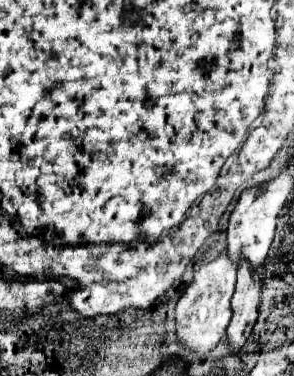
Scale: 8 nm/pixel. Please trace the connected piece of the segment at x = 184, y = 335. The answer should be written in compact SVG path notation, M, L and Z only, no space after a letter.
M223 252L213 262L201 266L195 272L193 284L185 290L185 294L177 302L177 340L193 350L201 360L207 358L207 354L219 344L223 338L223 332L231 320L231 296L235 290L235 264L229 262L227 252Z

